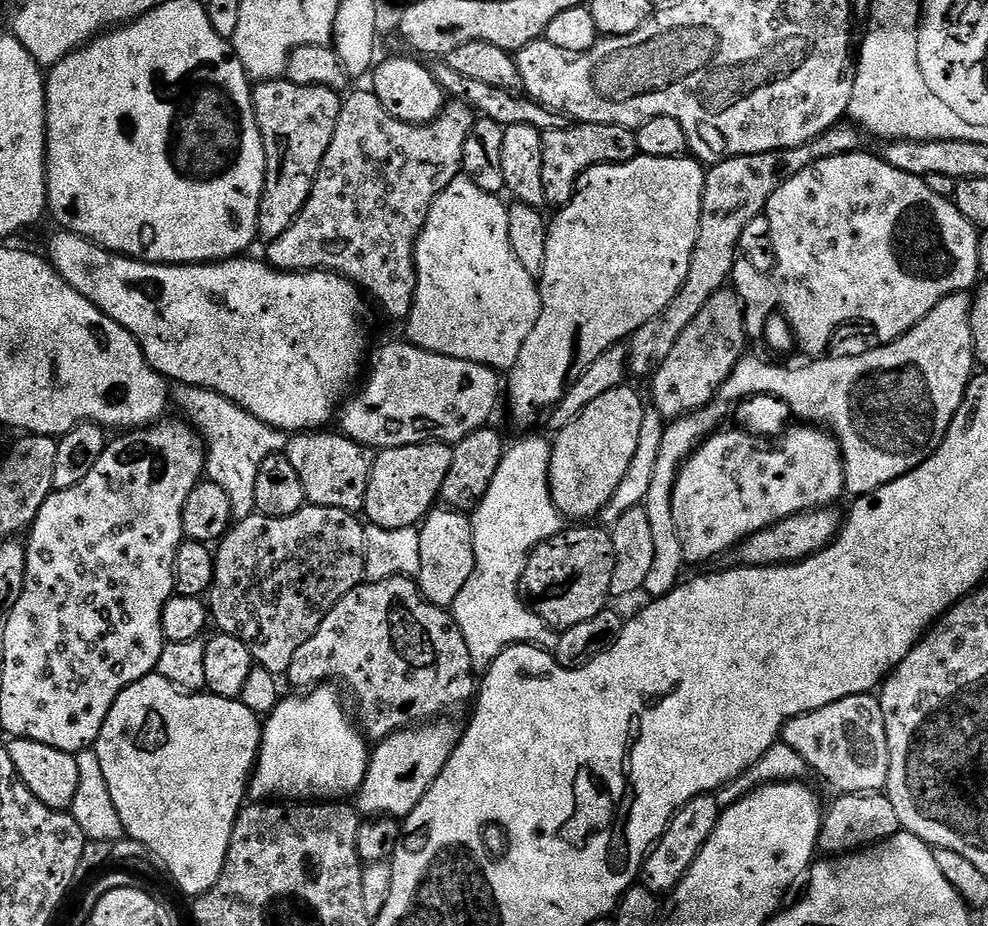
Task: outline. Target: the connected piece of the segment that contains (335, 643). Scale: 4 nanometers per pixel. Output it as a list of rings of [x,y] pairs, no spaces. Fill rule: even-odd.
[[[396,576],[384,581],[361,582],[357,584],[354,590],[350,590],[350,594],[346,594],[346,598],[342,598],[342,602],[338,602],[338,606],[334,606],[334,610],[330,610],[330,614],[326,614],[322,626],[318,626],[318,630],[312,635],[310,642],[306,642],[306,646],[301,646],[295,652],[286,673],[286,680],[289,680],[296,687],[293,689],[296,690],[311,690],[317,686],[327,685],[329,682],[335,682],[337,685],[345,684],[357,696],[356,708],[360,711],[360,720],[358,716],[359,727],[366,733],[369,741],[379,742],[387,736],[393,736],[396,732],[403,731],[404,728],[435,721],[445,715],[443,712],[448,712],[451,708],[466,703],[468,699],[469,703],[478,692],[478,676],[472,673],[472,668],[474,669],[474,662],[470,658],[470,650],[466,650],[466,638],[462,638],[462,630],[458,630],[451,611],[431,604],[420,593],[419,583],[415,579],[407,576]]]

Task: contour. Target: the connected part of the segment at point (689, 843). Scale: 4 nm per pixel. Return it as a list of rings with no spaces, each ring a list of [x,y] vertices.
[[[712,794],[695,796],[690,802],[686,802],[686,806],[679,808],[669,822],[668,829],[644,858],[643,887],[657,894],[675,892],[677,886],[684,881],[684,875],[688,873],[690,866],[694,866],[694,858],[698,858],[702,846],[706,846],[710,834],[714,834],[714,826],[718,826],[721,811],[715,795]]]

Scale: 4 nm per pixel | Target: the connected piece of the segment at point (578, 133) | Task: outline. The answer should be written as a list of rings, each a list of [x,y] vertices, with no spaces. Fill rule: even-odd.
[[[573,123],[566,128],[550,130],[542,135],[542,191],[546,194],[545,205],[552,210],[565,208],[570,198],[576,193],[576,184],[580,181],[580,175],[599,164],[625,164],[640,155],[638,138],[635,131],[626,126],[614,126],[613,124],[582,124]]]

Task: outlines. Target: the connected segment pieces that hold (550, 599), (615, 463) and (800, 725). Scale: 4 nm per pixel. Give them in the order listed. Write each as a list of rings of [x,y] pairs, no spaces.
[[[572,526],[572,529],[561,531],[559,536],[540,544],[528,556],[526,566],[520,579],[520,599],[527,604],[530,611],[553,630],[563,630],[570,626],[578,626],[594,614],[605,611],[609,607],[611,590],[610,582],[614,569],[614,542],[612,533],[607,527],[588,528],[592,526]]]
[[[621,386],[614,390],[606,390],[602,398],[590,402],[574,422],[570,422],[560,432],[555,433],[551,441],[552,457],[548,467],[548,489],[552,501],[561,517],[572,519],[572,522],[588,522],[591,516],[599,517],[604,507],[614,498],[618,486],[622,486],[622,478],[626,478],[626,470],[630,470],[630,462],[634,458],[634,450],[638,450],[638,434],[642,434],[642,418],[646,411],[646,400],[629,386]]]
[[[875,695],[851,696],[817,712],[807,712],[787,720],[782,742],[808,763],[826,783],[840,794],[849,792],[884,792],[888,787],[888,743],[882,706]]]

